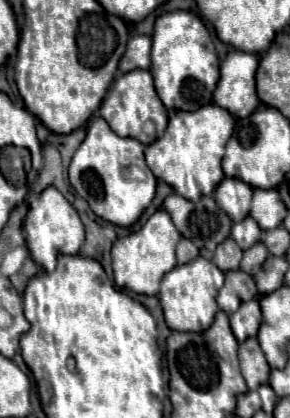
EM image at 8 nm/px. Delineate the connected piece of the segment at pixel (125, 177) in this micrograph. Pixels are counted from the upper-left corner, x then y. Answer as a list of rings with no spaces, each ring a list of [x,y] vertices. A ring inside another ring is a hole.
[[[102,117],[88,123],[86,139],[74,153],[68,175],[76,193],[88,201],[98,217],[122,227],[138,221],[156,191],[156,177],[144,161],[144,145],[130,137],[118,137]]]

